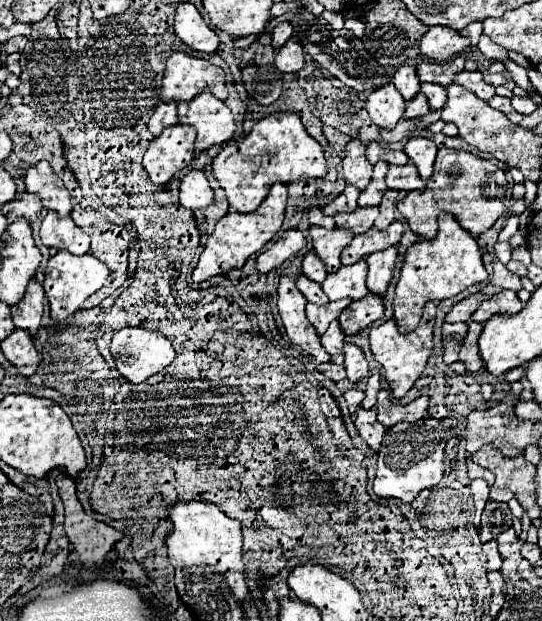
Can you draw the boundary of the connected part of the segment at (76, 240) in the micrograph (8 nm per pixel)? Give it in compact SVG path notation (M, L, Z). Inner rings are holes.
M49 212L41 222L39 238L47 248L69 250L77 256L89 252L89 236L71 220L71 216L59 218L59 214Z

